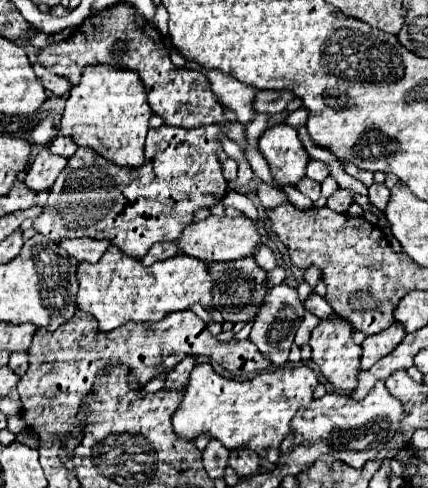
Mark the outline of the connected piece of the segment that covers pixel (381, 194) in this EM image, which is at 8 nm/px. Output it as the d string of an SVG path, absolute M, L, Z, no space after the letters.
M373 183L371 187L369 187L369 199L371 199L371 203L377 207L377 209L381 209L381 211L385 211L385 207L387 207L387 199L391 197L391 191L385 187L385 185L377 185L377 183Z

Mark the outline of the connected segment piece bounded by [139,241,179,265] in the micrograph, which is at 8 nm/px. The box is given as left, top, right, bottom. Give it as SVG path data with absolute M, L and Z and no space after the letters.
M171 241L171 243L155 243L151 249L149 249L149 253L143 257L143 259L139 259L143 265L153 265L153 263L157 263L157 261L163 261L163 259L171 259L171 257L175 257L175 255L179 255L179 249L175 247L175 241Z

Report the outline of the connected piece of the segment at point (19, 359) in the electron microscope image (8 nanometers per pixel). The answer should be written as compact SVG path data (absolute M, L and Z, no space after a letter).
M13 353L11 355L11 359L9 359L9 367L21 377L21 375L25 375L25 371L27 371L27 353Z

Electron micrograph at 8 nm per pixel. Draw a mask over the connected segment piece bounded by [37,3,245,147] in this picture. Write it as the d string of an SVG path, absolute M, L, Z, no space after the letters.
M117 3L99 13L91 13L83 21L83 25L79 25L67 39L51 43L45 49L41 49L37 61L53 75L69 79L71 85L79 83L83 65L85 67L111 65L115 69L137 71L145 85L147 103L151 105L151 111L163 117L167 125L183 129L195 129L203 125L223 125L227 127L229 139L233 139L239 147L245 145L243 125L239 121L225 119L223 105L219 103L217 95L211 93L207 77L201 71L175 67L169 59L167 47L163 45L159 29L151 21L139 19L135 11L131 11L131 5L127 3Z

